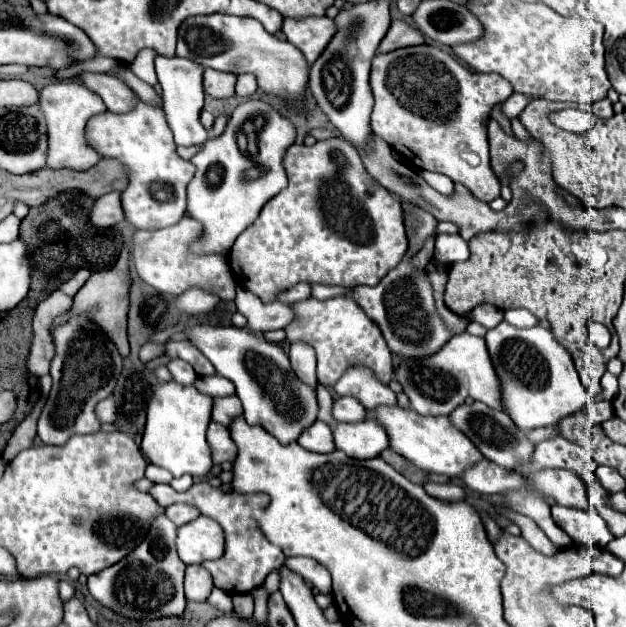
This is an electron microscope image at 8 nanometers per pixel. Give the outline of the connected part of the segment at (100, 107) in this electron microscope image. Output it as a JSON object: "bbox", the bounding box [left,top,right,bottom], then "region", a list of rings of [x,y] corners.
{"bbox":[40,81,106,171],"region":[[[56,81],[40,89],[40,111],[44,113],[46,125],[48,125],[48,157],[46,157],[46,167],[50,169],[76,169],[84,171],[94,167],[102,157],[90,149],[84,141],[84,125],[86,121],[96,115],[106,111],[102,99],[88,91],[82,83],[78,81]]]}

